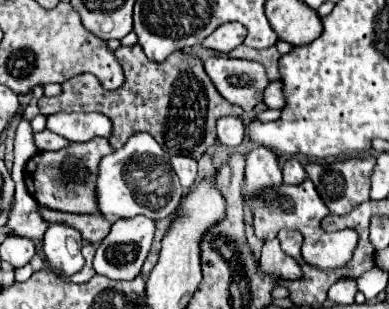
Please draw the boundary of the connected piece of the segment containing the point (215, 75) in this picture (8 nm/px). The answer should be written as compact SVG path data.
M213 56L213 58L205 60L205 72L213 80L219 94L225 100L229 100L231 104L241 106L245 112L251 112L257 104L263 102L263 92L269 84L269 78L267 78L263 64L253 62L253 60L233 60L229 56Z

